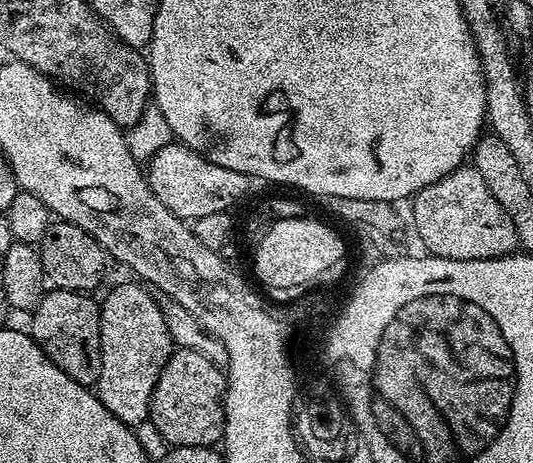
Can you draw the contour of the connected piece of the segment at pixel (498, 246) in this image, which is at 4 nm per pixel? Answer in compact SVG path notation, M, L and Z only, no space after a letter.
M473 165L458 167L433 185L421 189L410 200L411 215L415 218L413 231L423 242L422 250L442 259L496 259L512 254L517 236L509 213L501 209L497 197L489 193L485 177Z

